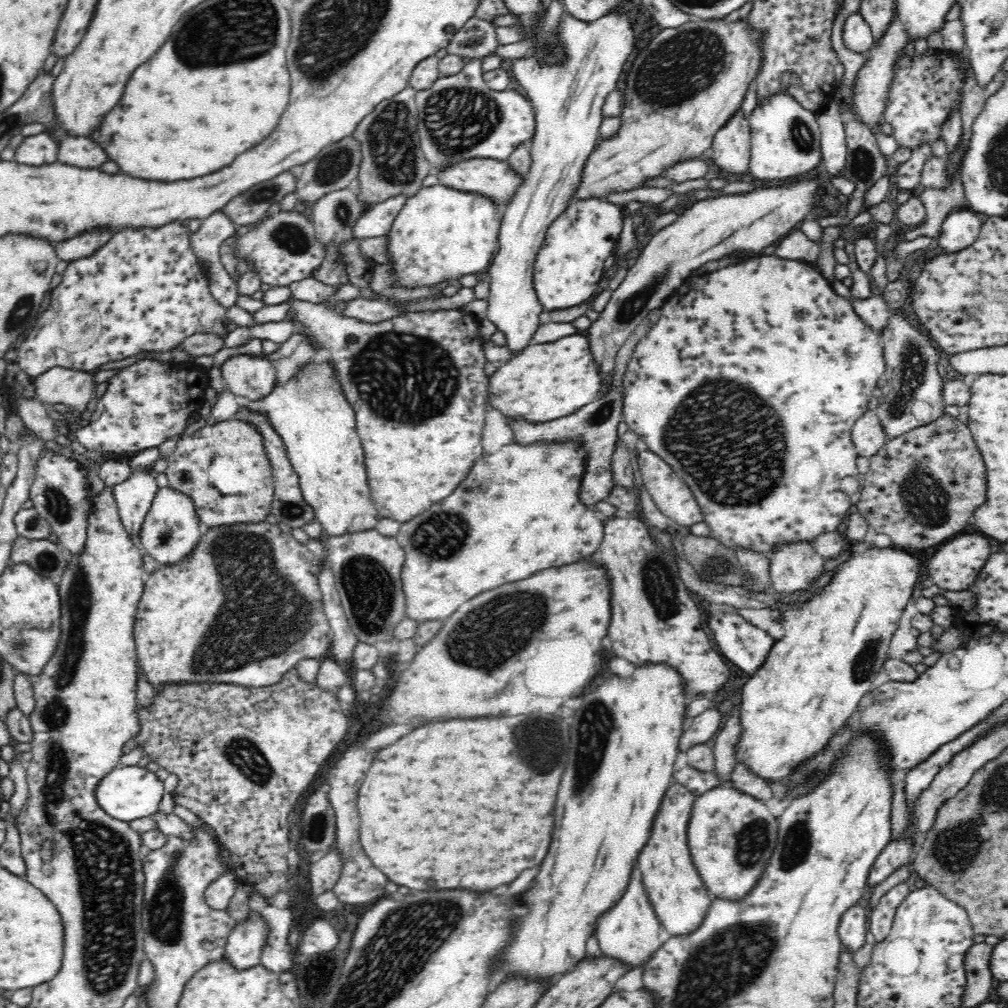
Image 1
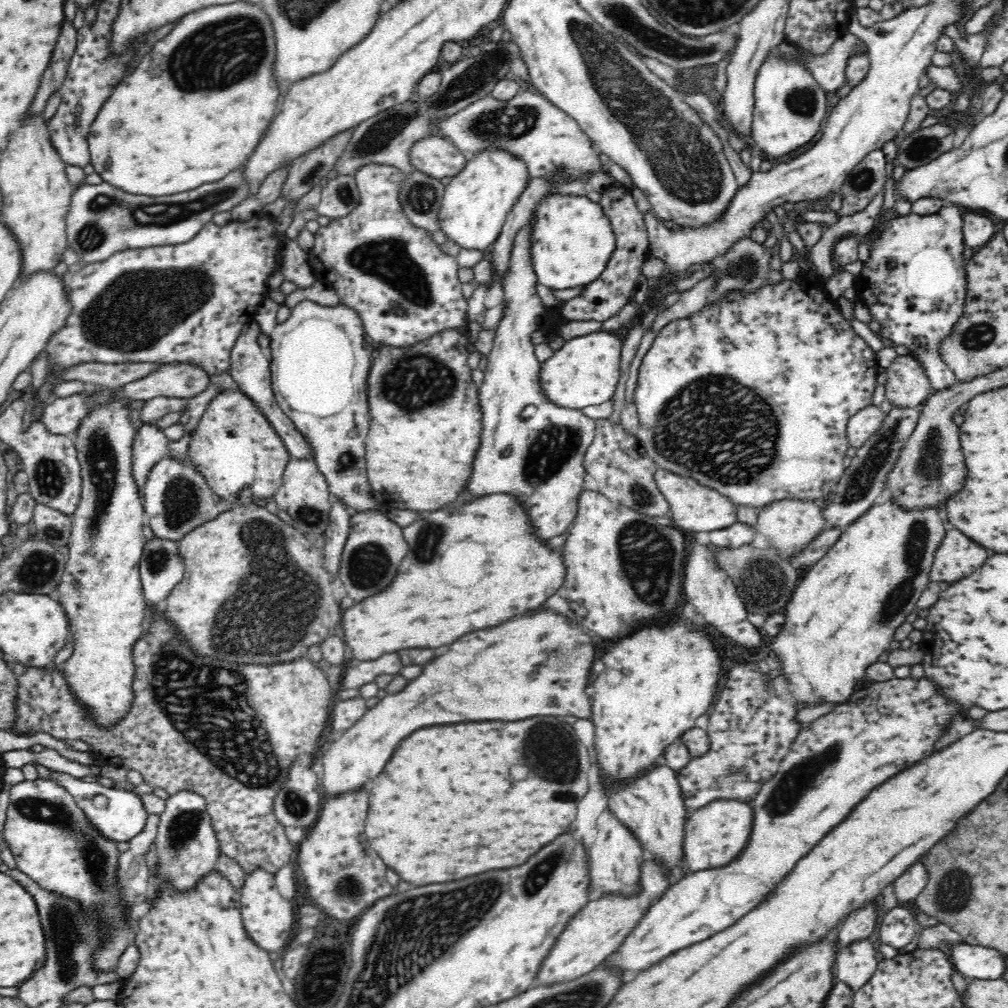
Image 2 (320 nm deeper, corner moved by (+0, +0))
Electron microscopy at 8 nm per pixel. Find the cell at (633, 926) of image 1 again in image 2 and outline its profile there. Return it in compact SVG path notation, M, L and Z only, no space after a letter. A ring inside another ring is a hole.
M609 809L598 817L596 840L592 842L589 852L590 891L594 890L596 886L600 886L604 894L621 892L622 895L631 896L638 891L641 863L643 862L641 843Z

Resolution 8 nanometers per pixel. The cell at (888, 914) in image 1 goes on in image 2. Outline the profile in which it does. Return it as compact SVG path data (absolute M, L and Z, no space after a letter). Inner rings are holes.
M904 906L894 907L882 918L880 938L884 944L894 948L904 948L917 938L915 918Z

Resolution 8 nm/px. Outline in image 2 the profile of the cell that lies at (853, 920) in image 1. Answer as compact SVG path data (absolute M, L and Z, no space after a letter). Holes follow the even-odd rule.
M869 939L852 943L836 955L836 981L846 983L856 992L870 980L877 966L876 948Z

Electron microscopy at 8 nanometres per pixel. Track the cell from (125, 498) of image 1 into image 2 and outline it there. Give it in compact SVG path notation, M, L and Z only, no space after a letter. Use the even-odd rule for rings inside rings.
M142 424L133 440L132 472L141 491L152 466L169 453L168 437L157 424Z

